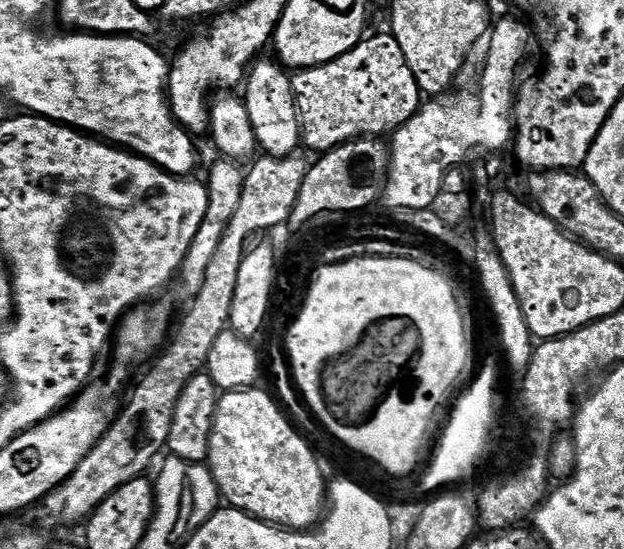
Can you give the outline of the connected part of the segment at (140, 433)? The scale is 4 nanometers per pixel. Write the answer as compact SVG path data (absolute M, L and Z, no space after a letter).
M294 153L288 157L256 158L246 172L241 201L222 235L204 277L204 283L184 317L177 336L172 336L164 348L165 353L156 361L132 393L127 405L119 411L114 424L78 464L76 471L43 499L41 510L51 523L82 522L94 512L113 491L117 491L130 479L144 476L149 465L167 444L169 428L172 427L173 411L181 391L189 379L206 368L214 340L223 333L231 320L233 292L236 291L237 272L247 251L247 239L259 232L290 222L297 195L309 168L308 161Z

